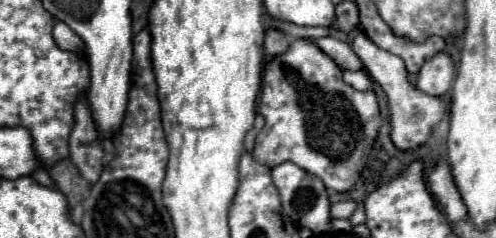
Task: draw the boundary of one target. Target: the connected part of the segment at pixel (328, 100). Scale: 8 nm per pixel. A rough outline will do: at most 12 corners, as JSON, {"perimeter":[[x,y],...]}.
{"perimeter":[[307,38],[265,66],[253,158],[335,192],[381,126]]}

